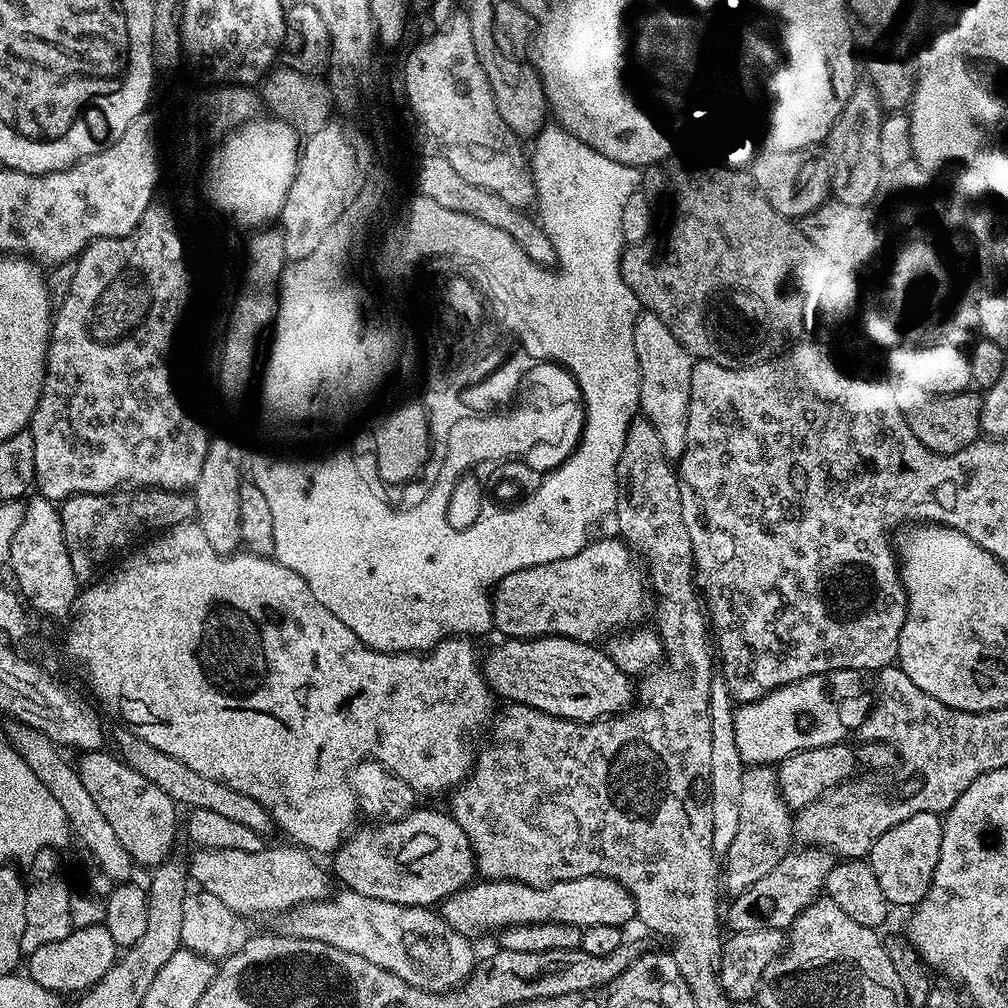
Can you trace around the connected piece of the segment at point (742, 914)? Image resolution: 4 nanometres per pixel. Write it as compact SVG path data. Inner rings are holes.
M801 847L789 851L780 859L780 864L766 878L758 878L754 886L739 893L732 905L726 908L726 924L732 932L749 932L750 930L766 930L779 928L787 930L792 923L824 892L824 883L834 865L833 853L827 848Z

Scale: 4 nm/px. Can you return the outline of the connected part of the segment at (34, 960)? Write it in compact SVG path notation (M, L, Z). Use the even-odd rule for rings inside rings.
M95 924L73 928L66 938L58 938L58 942L46 942L46 946L38 946L38 950L27 953L26 975L51 992L83 994L104 977L106 970L110 970L117 959L118 945L114 938L110 938L110 930L103 924Z

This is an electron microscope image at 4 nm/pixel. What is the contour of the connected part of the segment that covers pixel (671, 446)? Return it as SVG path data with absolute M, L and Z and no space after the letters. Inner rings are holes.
M644 312L636 321L634 332L634 348L638 354L638 370L640 371L640 406L643 419L654 426L658 434L658 442L662 444L664 457L667 460L679 461L686 450L686 426L688 425L688 407L690 406L690 374L694 358L680 345L678 338L670 334L670 330L653 312Z

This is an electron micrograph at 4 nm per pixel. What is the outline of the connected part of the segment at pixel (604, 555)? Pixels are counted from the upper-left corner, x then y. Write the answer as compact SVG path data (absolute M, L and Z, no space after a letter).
M619 538L593 539L574 558L518 570L500 581L492 597L492 623L504 638L564 636L595 645L600 642L596 640L643 625L650 616L648 596L650 600L645 569L632 549Z

